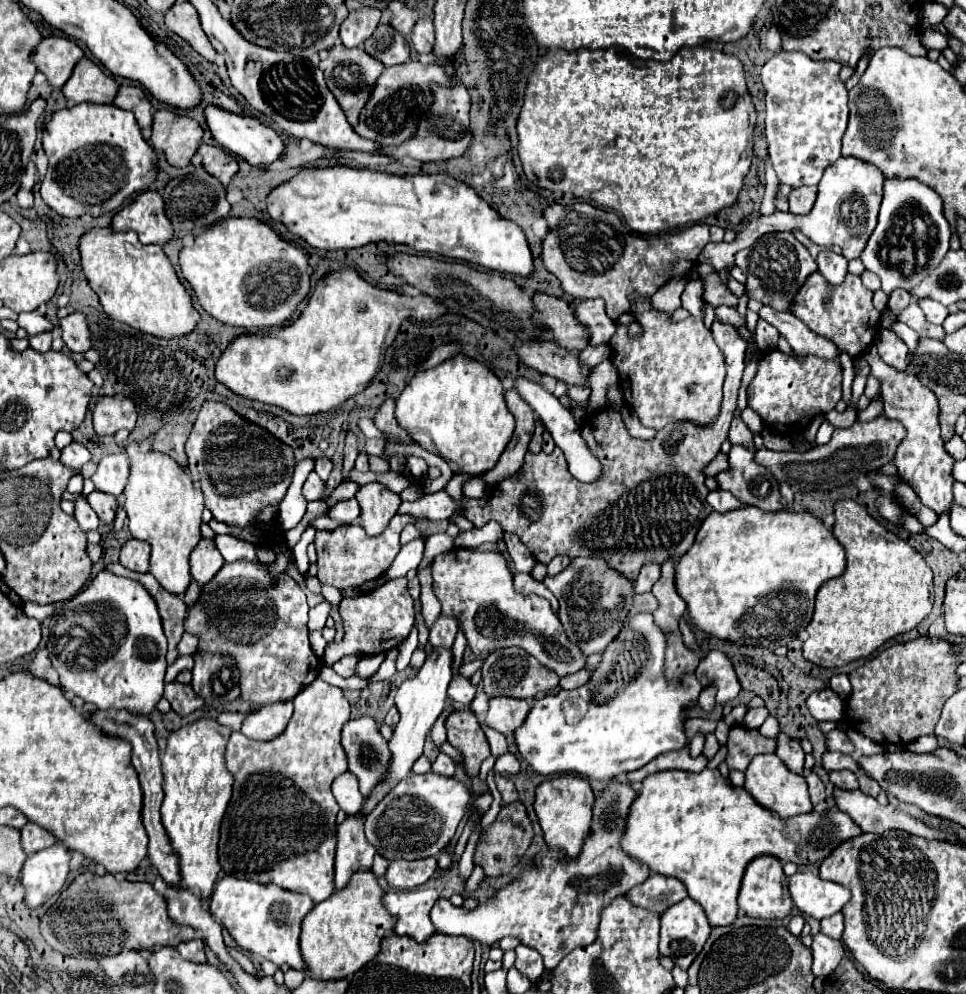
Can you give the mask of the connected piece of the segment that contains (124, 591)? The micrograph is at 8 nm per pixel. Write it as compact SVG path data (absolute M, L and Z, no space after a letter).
M101 570L77 596L67 600L61 610L51 616L49 622L49 660L59 674L61 686L71 690L75 696L83 698L89 704L95 704L101 710L127 710L135 716L149 716L159 698L163 698L165 684L165 654L167 654L167 638L161 632L161 616L157 612L155 600L149 592L135 580L115 576L107 570Z

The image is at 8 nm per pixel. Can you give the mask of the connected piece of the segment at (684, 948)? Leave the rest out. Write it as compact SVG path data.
M683 898L681 902L673 904L661 914L661 938L659 938L659 952L661 956L671 958L679 968L687 970L695 956L701 952L705 940L709 938L711 926L707 922L707 916L703 908L693 898Z

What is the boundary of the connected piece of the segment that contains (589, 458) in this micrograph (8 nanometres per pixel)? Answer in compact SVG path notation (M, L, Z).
M519 376L515 378L513 382L513 388L519 392L519 396L535 410L535 414L541 418L541 422L547 426L547 430L551 432L555 444L565 452L565 458L567 458L567 464L569 464L569 472L579 478L581 482L593 482L601 476L601 464L599 460L589 452L589 448L585 446L585 440L581 438L579 434L579 426L577 426L577 420L573 416L573 412L569 408L565 408L551 392L543 390L537 382L525 378L525 376Z

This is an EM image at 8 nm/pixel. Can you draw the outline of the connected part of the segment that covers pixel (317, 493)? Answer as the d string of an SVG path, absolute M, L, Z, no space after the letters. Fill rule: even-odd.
M311 472L309 474L309 478L305 480L305 486L303 486L303 496L305 496L305 500L321 500L323 498L323 492L325 492L325 484L323 484L323 480L315 474L315 472Z

